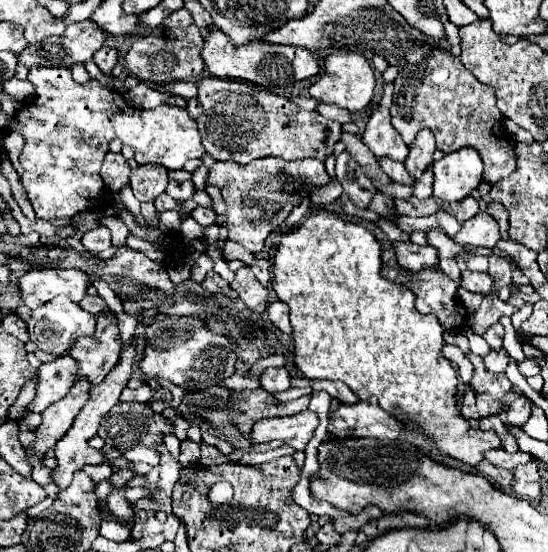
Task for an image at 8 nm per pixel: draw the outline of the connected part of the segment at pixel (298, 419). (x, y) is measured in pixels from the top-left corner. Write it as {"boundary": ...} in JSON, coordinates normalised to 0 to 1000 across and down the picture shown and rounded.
{"boundary":[[[564,741],[549,745],[542,752],[527,752],[527,755],[473,759],[462,770],[458,803],[473,806],[473,803],[509,795],[509,799],[535,806],[535,813],[553,817],[560,810],[560,803],[568,799],[578,770],[582,770],[582,755],[578,755],[578,748],[571,748]]]}

